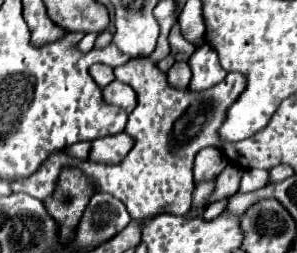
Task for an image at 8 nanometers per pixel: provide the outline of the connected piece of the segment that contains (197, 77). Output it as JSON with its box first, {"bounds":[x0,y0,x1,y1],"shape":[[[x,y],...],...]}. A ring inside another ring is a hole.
{"bounds":[189,44,227,92],"shape":[[[203,44],[201,48],[197,48],[193,52],[193,56],[189,58],[189,66],[193,72],[189,88],[193,92],[201,92],[205,88],[211,88],[227,76],[227,72],[219,64],[219,58],[215,56],[215,50],[207,44]]]}

